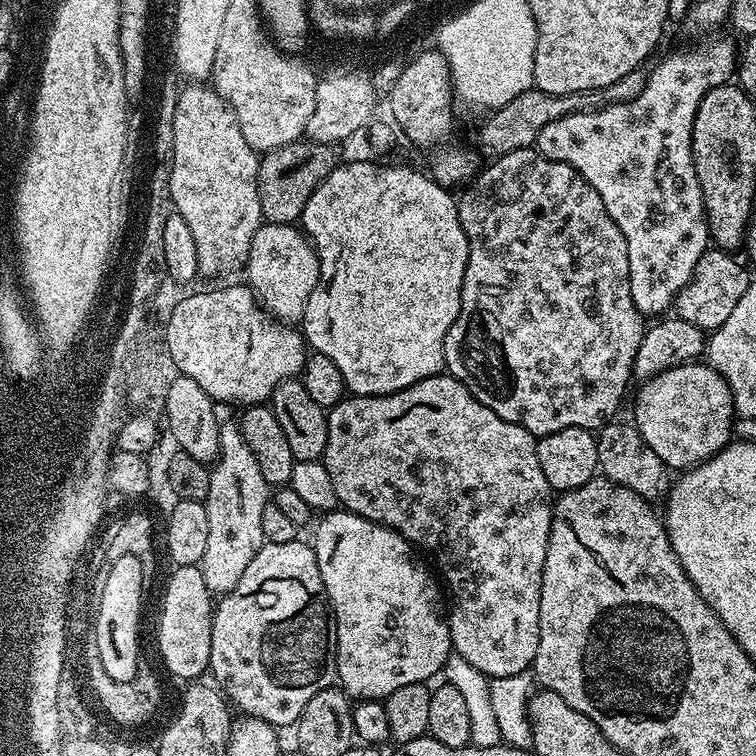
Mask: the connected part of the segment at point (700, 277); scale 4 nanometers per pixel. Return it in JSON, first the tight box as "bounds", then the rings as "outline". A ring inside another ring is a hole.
{"bounds":[674,246,750,330],"outline":[[[710,246],[702,254],[702,258],[698,258],[692,277],[676,295],[674,312],[679,319],[694,322],[694,326],[711,330],[722,326],[722,322],[730,318],[734,306],[738,306],[738,301],[742,299],[742,294],[746,294],[746,286],[750,283],[747,272],[749,269],[743,263],[740,265],[732,256],[735,255],[731,251]]]}

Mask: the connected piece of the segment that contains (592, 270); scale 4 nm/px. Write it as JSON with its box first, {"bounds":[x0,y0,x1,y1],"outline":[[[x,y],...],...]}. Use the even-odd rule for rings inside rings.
{"bounds":[444,147,646,438],"outline":[[[530,147],[497,156],[489,164],[492,165],[485,172],[483,169],[463,189],[465,192],[458,196],[462,230],[468,239],[468,261],[466,274],[462,278],[460,313],[454,326],[450,326],[444,343],[447,375],[462,381],[466,390],[470,390],[470,394],[474,394],[482,406],[494,410],[498,418],[506,418],[506,422],[522,426],[531,436],[539,438],[554,434],[554,430],[567,428],[599,430],[615,417],[612,415],[619,410],[624,400],[628,380],[633,379],[634,354],[638,354],[646,327],[645,317],[641,316],[630,298],[630,254],[626,254],[626,238],[622,238],[622,230],[618,230],[614,218],[606,214],[606,206],[602,206],[598,190],[587,184],[582,174],[578,174],[566,162],[546,158],[535,147]]]}

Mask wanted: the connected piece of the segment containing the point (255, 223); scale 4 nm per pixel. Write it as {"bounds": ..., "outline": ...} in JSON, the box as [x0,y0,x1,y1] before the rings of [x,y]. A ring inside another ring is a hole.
{"bounds":[166,82,264,276],"outline":[[[192,82],[187,86],[189,88],[179,89],[174,106],[173,148],[166,189],[176,203],[173,204],[175,211],[186,218],[186,226],[190,226],[190,234],[194,234],[194,246],[198,246],[199,275],[216,276],[239,264],[241,267],[247,261],[250,242],[254,242],[254,234],[264,220],[258,198],[260,156],[250,142],[246,142],[232,108],[214,87],[204,82]]]}

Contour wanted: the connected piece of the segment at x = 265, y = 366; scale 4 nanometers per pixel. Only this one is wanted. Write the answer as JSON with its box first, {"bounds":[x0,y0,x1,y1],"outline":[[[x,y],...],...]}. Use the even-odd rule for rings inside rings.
{"bounds":[164,282,306,405],"outline":[[[244,282],[213,292],[181,295],[165,326],[164,348],[167,359],[176,363],[175,371],[194,378],[208,397],[221,405],[264,404],[278,382],[303,373],[306,359],[303,335],[295,327],[273,320]]]}

